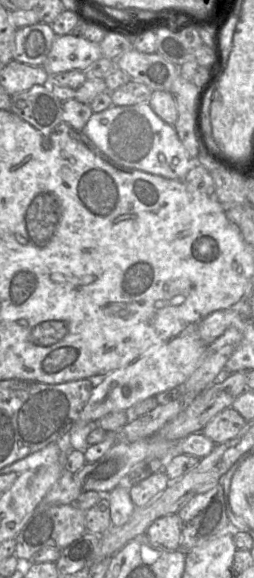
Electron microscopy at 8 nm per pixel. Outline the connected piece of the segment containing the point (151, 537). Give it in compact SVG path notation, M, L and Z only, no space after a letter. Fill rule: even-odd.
M169 514L154 520L145 532L148 541L167 550L181 548L181 519L178 514Z

